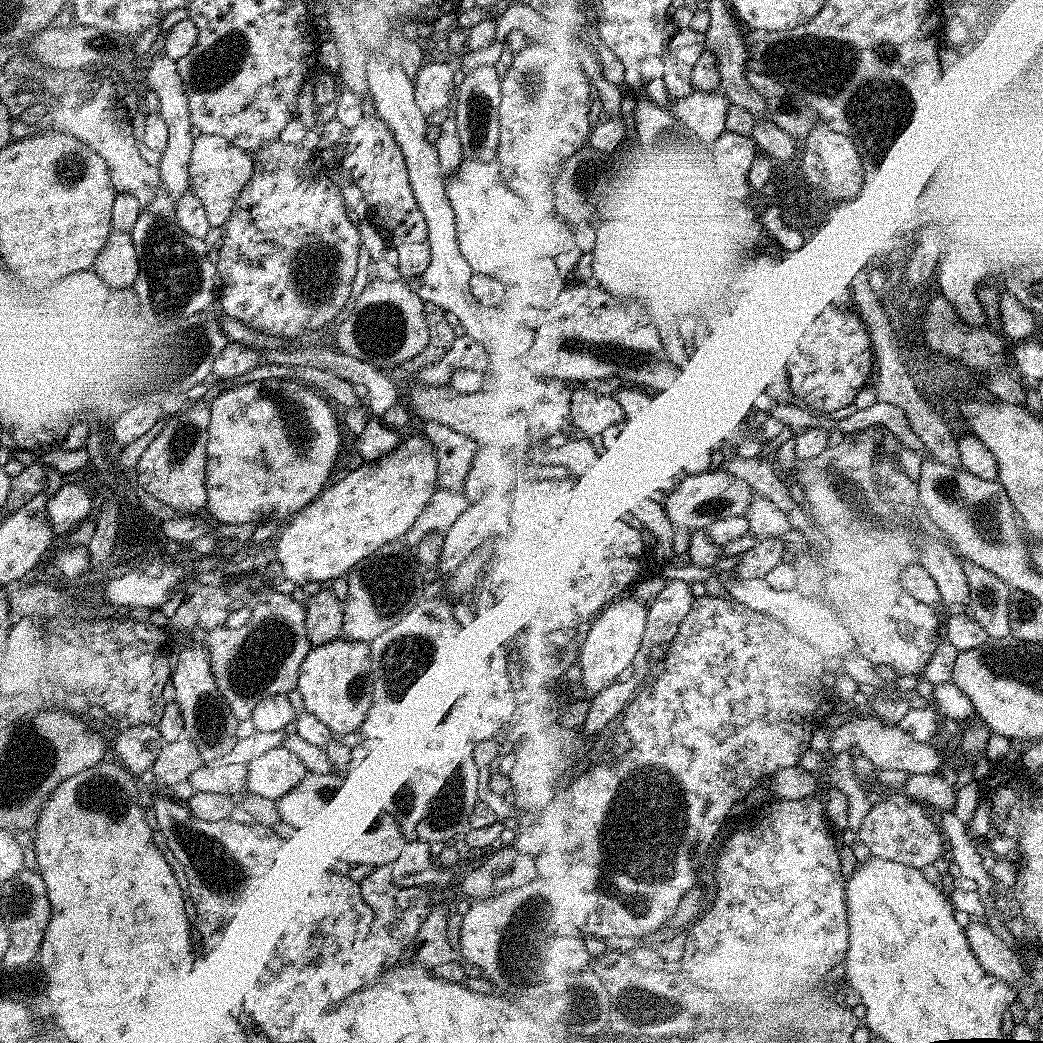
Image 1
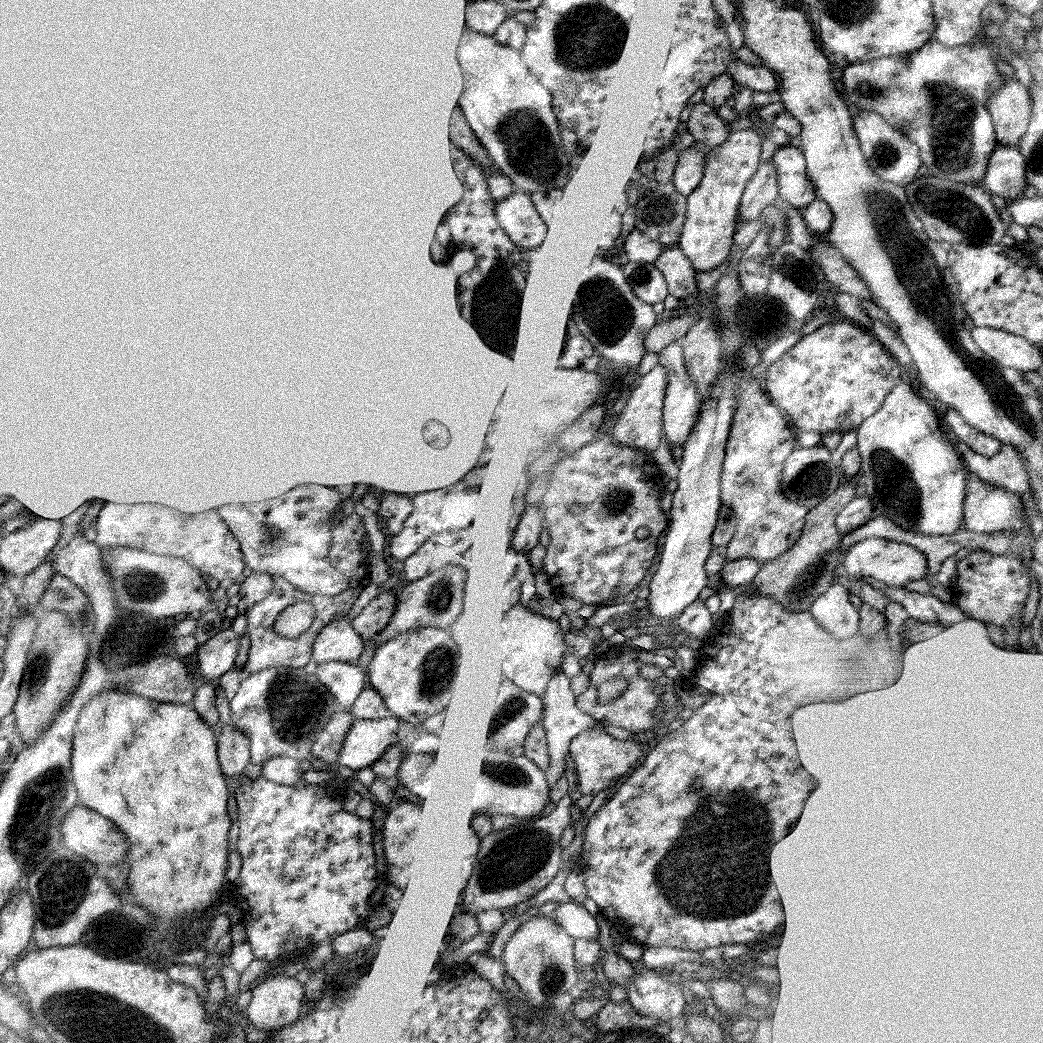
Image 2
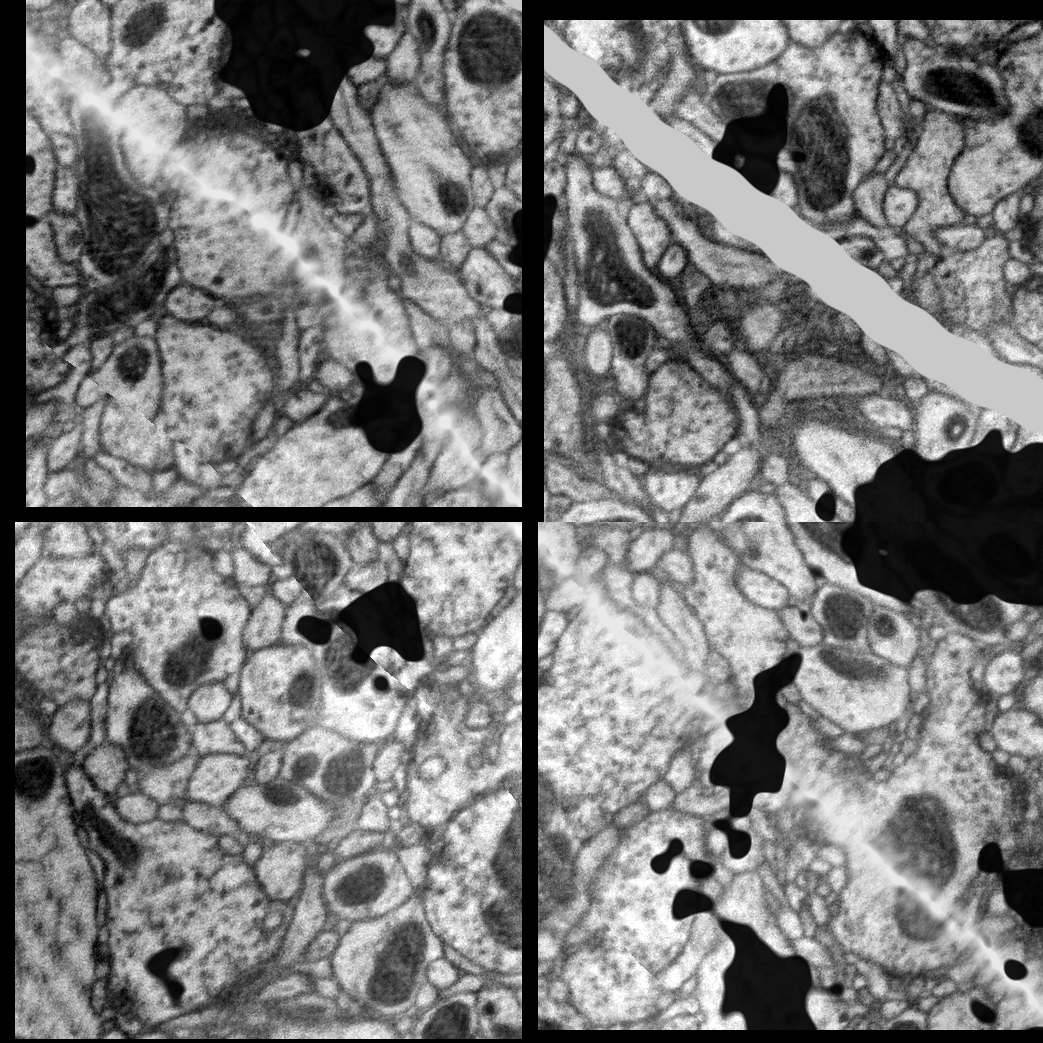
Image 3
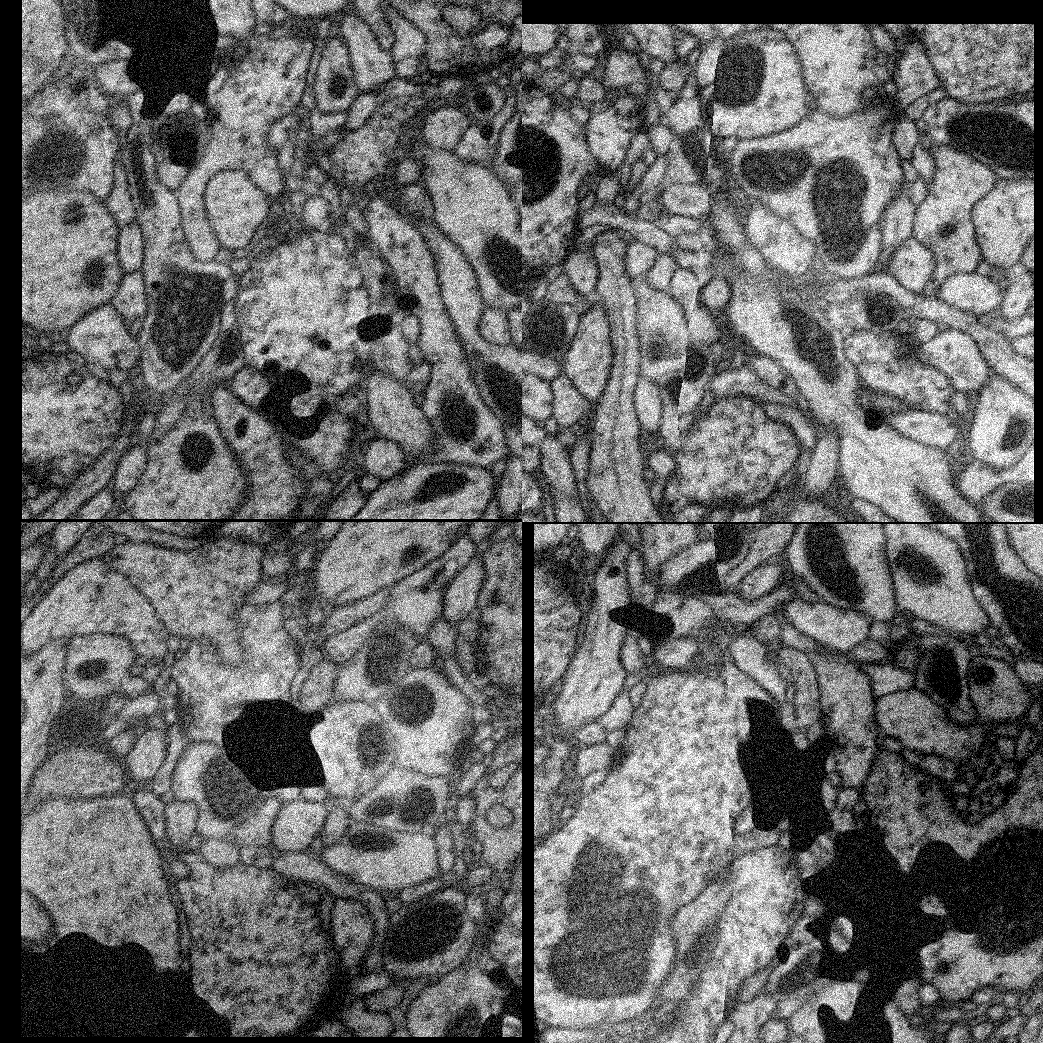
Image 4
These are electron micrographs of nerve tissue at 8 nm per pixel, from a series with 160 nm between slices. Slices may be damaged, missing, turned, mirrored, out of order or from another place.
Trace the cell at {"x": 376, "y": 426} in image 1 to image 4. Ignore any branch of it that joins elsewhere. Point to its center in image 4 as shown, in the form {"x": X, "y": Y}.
{"x": 351, "y": 503}

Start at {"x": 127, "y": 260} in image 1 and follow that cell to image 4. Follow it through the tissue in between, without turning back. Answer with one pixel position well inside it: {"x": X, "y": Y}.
{"x": 131, "y": 242}

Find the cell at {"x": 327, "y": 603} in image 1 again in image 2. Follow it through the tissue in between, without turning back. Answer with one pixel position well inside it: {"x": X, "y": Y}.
{"x": 373, "y": 619}

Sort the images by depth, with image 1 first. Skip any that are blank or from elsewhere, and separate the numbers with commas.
1, 3, 4, 2

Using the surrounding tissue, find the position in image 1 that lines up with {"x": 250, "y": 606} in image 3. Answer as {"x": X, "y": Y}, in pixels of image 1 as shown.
{"x": 307, "y": 615}

